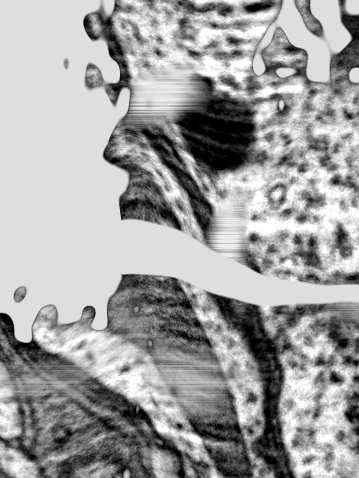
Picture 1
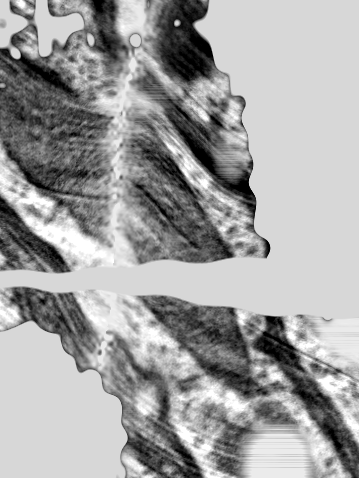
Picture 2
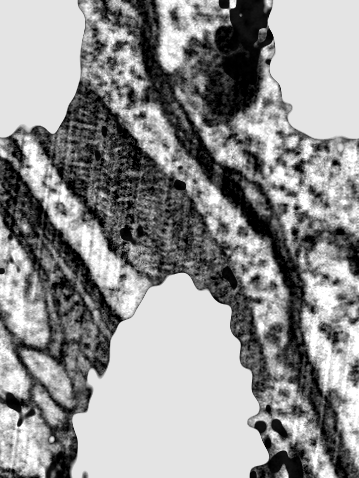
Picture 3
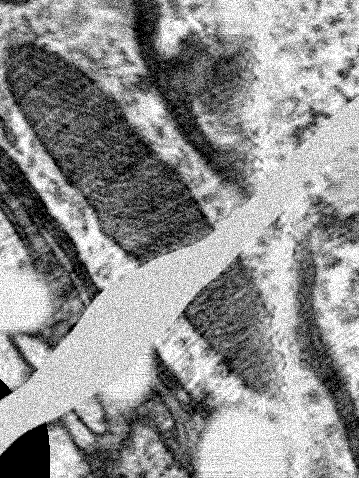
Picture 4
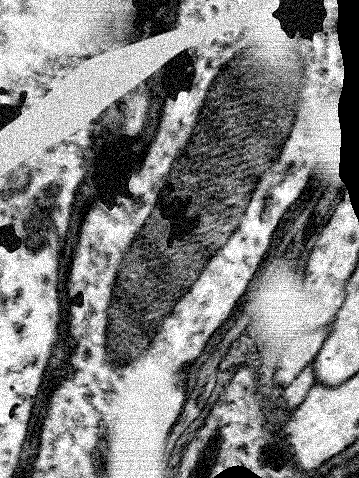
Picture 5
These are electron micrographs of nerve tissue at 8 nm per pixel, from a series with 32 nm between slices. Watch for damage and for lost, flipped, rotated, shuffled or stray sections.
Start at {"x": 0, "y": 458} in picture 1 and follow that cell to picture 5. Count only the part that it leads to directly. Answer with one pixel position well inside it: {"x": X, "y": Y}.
{"x": 300, "y": 351}

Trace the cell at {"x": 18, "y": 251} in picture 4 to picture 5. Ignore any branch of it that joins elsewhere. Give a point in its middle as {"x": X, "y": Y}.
{"x": 335, "y": 252}

